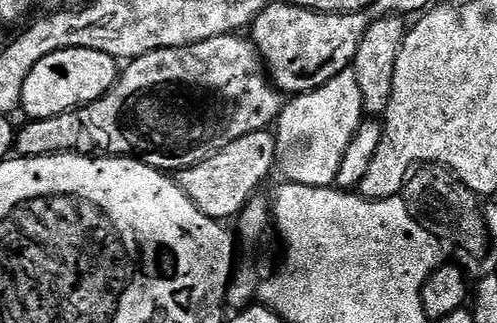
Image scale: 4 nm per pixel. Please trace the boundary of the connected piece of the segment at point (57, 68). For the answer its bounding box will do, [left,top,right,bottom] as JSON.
[19,48,120,119]

